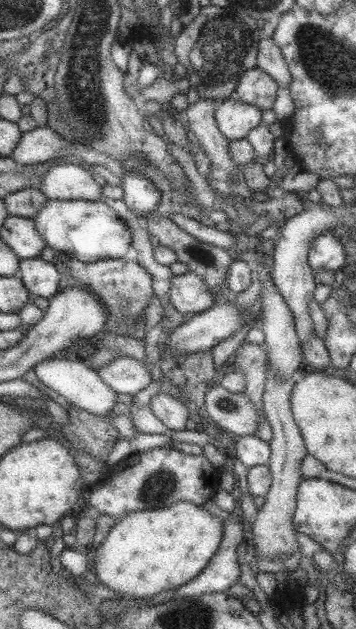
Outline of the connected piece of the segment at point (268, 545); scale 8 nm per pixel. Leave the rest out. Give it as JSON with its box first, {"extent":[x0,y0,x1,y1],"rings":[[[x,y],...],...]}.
{"extent":[251,360,307,559],"rings":[[[267,360],[264,377],[262,412],[272,428],[272,439],[268,442],[270,457],[267,462],[272,479],[269,490],[264,496],[265,502],[257,511],[257,516],[252,524],[251,536],[253,542],[255,542],[255,548],[257,548],[261,557],[271,559],[280,557],[281,554],[293,555],[298,549],[292,518],[296,507],[296,490],[302,480],[302,460],[307,452],[304,440],[300,435],[298,426],[295,424],[290,409],[290,394],[294,385],[293,380],[291,380],[291,377],[281,378],[267,364]]]}

